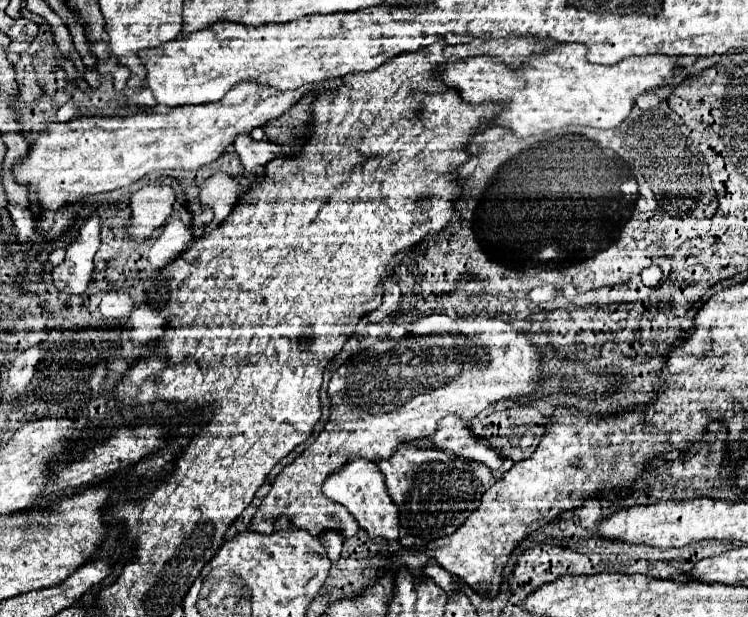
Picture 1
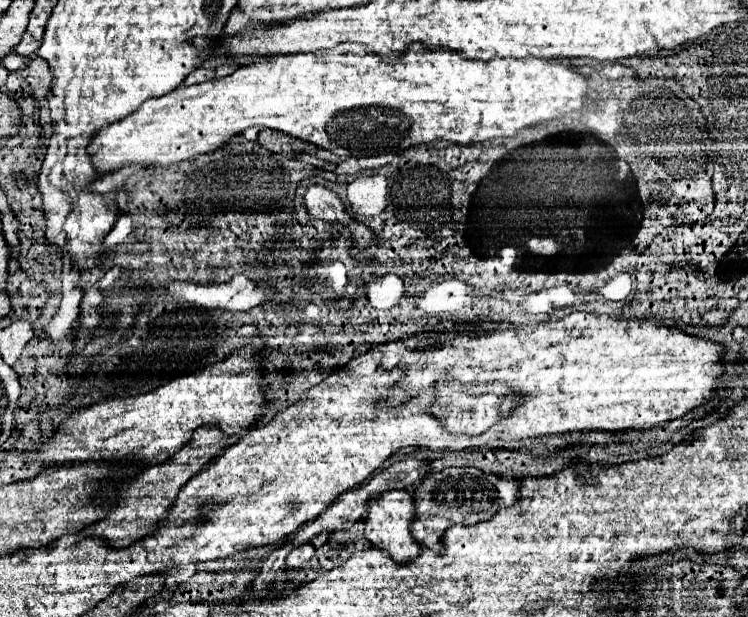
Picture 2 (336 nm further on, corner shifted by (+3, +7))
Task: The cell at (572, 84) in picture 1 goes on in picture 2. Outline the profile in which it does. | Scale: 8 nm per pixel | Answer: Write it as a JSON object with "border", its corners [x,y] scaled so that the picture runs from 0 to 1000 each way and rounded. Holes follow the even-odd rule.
{"border":[[[561,68],[545,75],[540,88],[513,97],[493,75],[455,71],[441,81],[380,88],[318,107],[307,123],[259,139],[238,139],[222,156],[201,159],[166,194],[134,207],[118,233],[118,250],[134,285],[166,269],[233,269],[265,250],[286,246],[334,204],[374,211],[457,256],[524,250],[559,233],[575,233],[583,224],[610,233],[636,233],[666,220],[687,220],[698,207],[778,178],[783,146],[786,126],[751,97],[658,94],[642,100],[623,97],[602,81],[567,81]]]}

